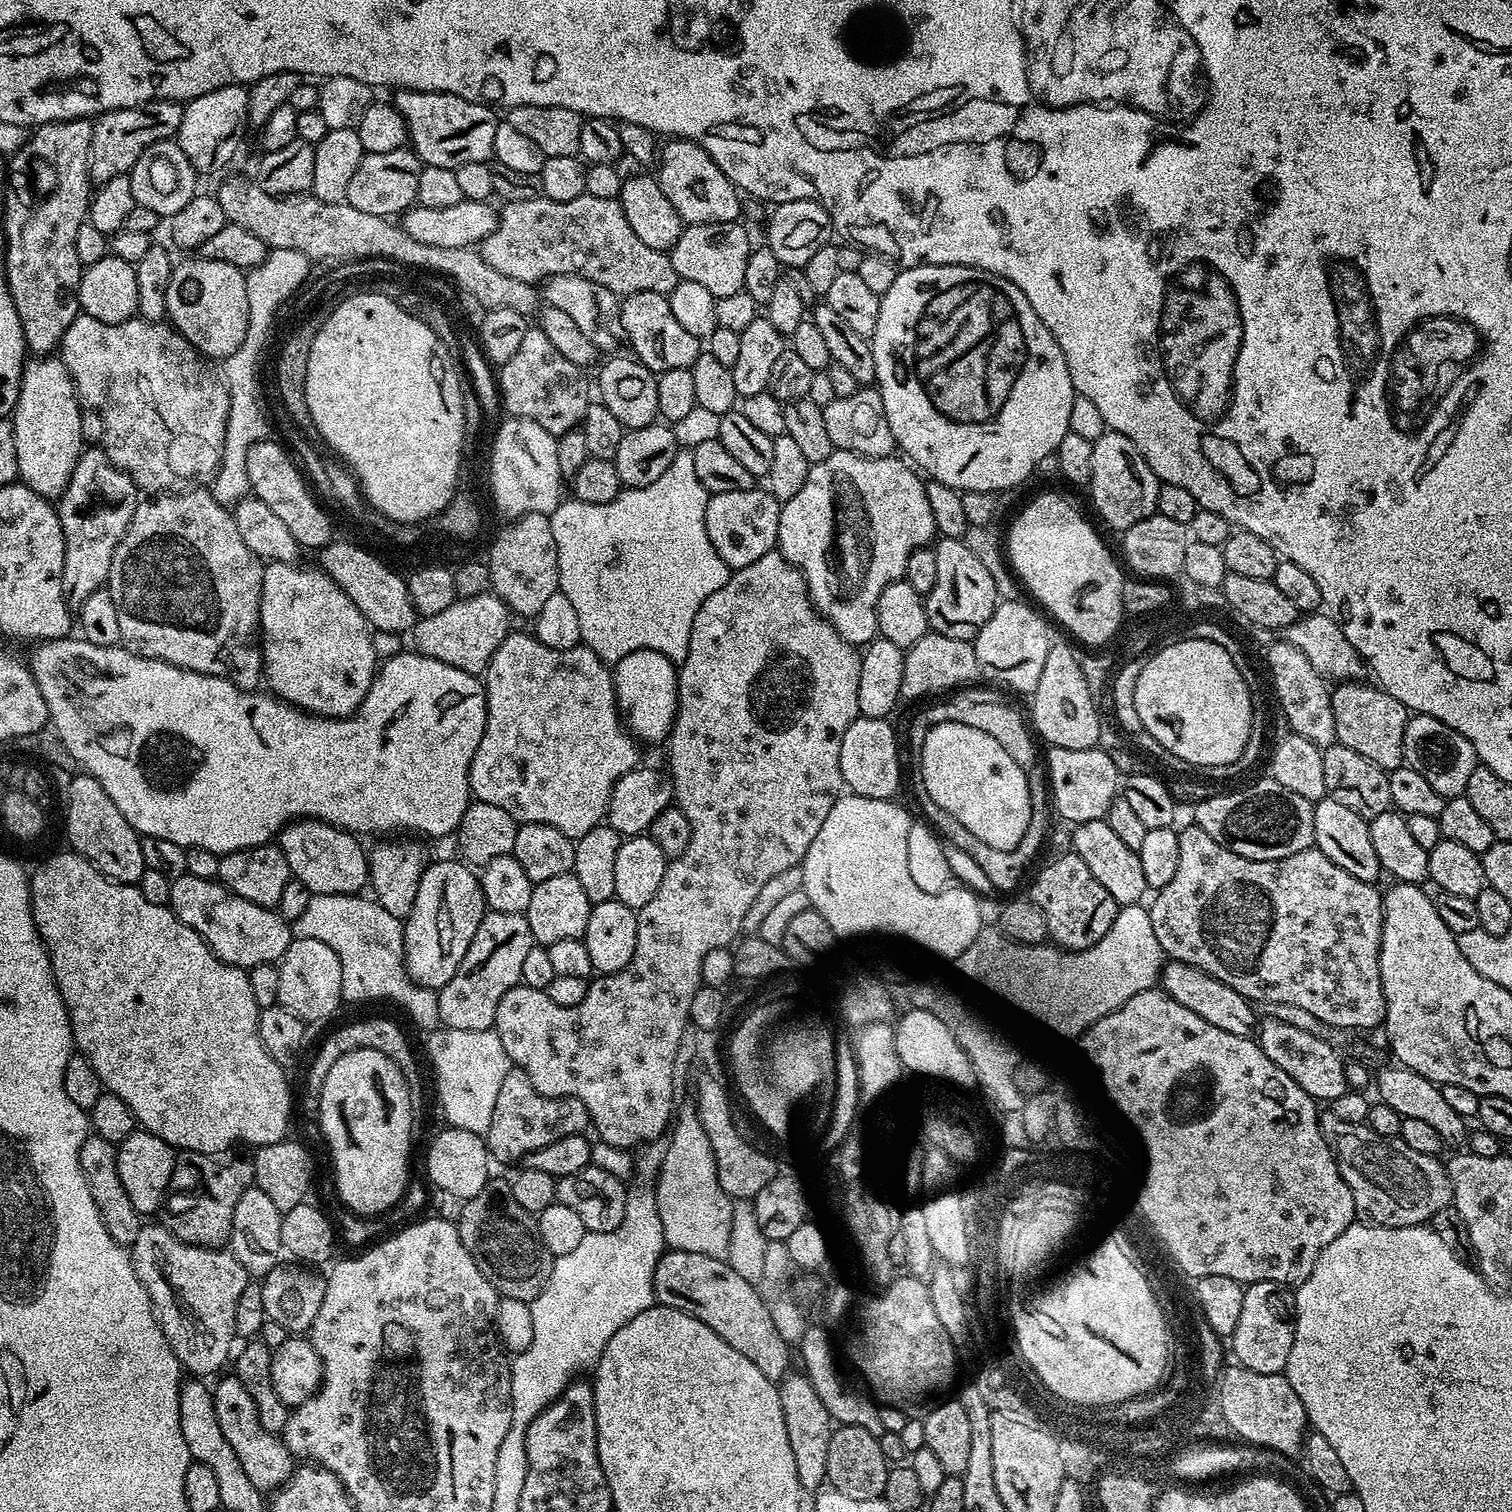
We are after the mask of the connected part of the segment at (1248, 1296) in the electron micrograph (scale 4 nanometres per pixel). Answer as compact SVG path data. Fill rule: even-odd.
M1264 1282L1247 1285L1242 1313L1230 1343L1241 1367L1258 1374L1282 1374L1293 1346L1296 1313L1295 1293L1285 1285Z

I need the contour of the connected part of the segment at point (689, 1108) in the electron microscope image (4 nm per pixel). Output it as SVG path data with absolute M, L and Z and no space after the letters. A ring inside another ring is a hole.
M695 1099L675 1107L667 1150L656 1178L655 1201L662 1222L665 1245L673 1251L725 1257L731 1228L732 1208L719 1184L709 1138L698 1118Z

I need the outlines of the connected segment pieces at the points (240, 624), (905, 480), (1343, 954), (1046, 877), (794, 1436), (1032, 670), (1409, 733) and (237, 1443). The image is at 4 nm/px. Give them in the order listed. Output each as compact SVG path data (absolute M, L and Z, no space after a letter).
M192 486L187 490L177 490L171 494L156 494L151 498L141 499L130 518L130 526L126 534L114 550L110 574L106 581L110 598L114 598L114 610L118 614L120 644L126 651L147 660L161 660L203 676L217 676L230 681L233 686L241 690L259 689L262 684L262 648L258 643L258 633L260 632L260 595L264 570L265 565L258 562L258 557L252 553L250 546L242 542L242 534L238 534L238 526L234 526L231 511L215 500L207 487Z
M833 450L830 458L809 467L802 490L794 498L783 501L780 510L776 539L780 555L804 576L816 611L830 621L846 642L857 646L866 646L877 639L876 607L882 590L895 580L903 580L906 562L938 536L934 513L926 498L925 481L915 467L896 459L895 455L858 456L855 452Z
M1189 823L1189 828L1179 829L1179 863L1174 878L1155 893L1150 903L1150 922L1154 922L1154 935L1158 938L1158 946L1162 946L1165 957L1181 960L1187 964L1198 966L1206 974L1226 982L1238 994L1247 1000L1259 1002L1265 1000L1268 1004L1289 1004L1332 1028L1376 1028L1384 1024L1386 1014L1386 998L1382 990L1380 977L1380 943L1384 926L1384 898L1381 889L1376 884L1362 882L1362 878L1354 878L1354 874L1346 874L1342 866L1334 866L1326 854L1313 846L1298 854L1290 854L1290 858L1277 860L1251 860L1242 858L1242 854L1234 854L1226 846L1214 842L1206 830L1196 823Z
M1075 854L1052 860L1036 876L1030 898L1046 914L1049 937L1065 950L1080 951L1094 946L1110 930L1118 911L1116 899L1090 874L1090 866Z
M789 1371L778 1384L782 1402L782 1419L786 1422L786 1438L790 1438L790 1450L794 1453L794 1466L798 1469L798 1482L805 1493L812 1494L825 1487L826 1454L830 1450L830 1438L834 1431L832 1415L822 1406L814 1386L799 1371Z
M1020 598L1001 599L974 641L981 673L1024 694L1031 694L1038 686L1046 654L1050 654L1050 646L1054 643L1053 637L1048 637L1049 621L1031 603L1028 604L1023 604Z
M1409 715L1404 735L1404 764L1418 770L1438 794L1446 798L1462 796L1466 790L1466 782L1470 782L1470 774L1478 767L1474 746L1458 730L1450 730L1446 722L1438 722L1433 716Z
M228 1375L213 1387L213 1402L218 1426L226 1442L234 1449L242 1470L256 1489L261 1492L272 1492L279 1488L292 1476L294 1458L292 1452L285 1446L283 1439L275 1433L267 1431L260 1424L257 1407L245 1387L236 1379L235 1375Z

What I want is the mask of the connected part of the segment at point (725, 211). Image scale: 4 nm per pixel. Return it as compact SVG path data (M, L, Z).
M672 138L668 144L659 149L658 179L662 186L662 194L670 198L670 206L678 210L681 220L689 224L735 224L741 219L741 193L726 174L714 162L714 158L706 149L694 140Z

